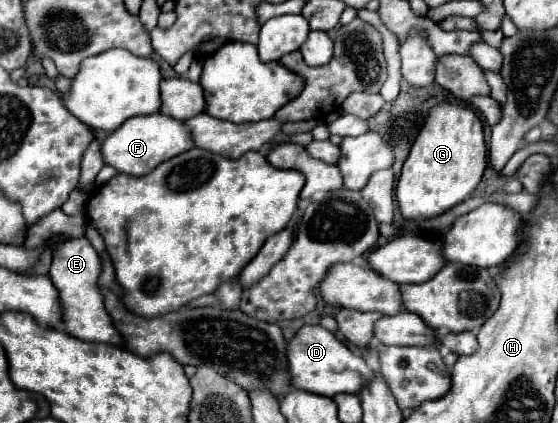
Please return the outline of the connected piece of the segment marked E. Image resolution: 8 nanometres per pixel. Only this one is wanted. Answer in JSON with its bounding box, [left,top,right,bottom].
[49,238,125,346]

